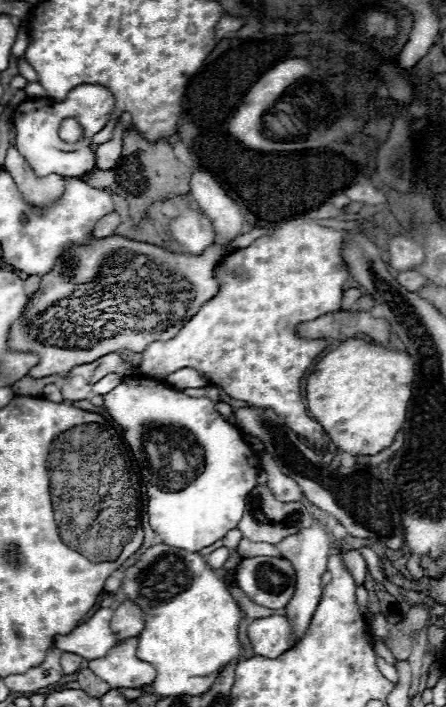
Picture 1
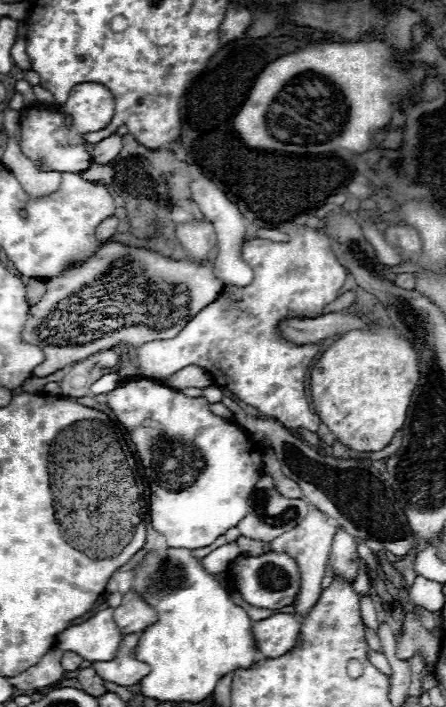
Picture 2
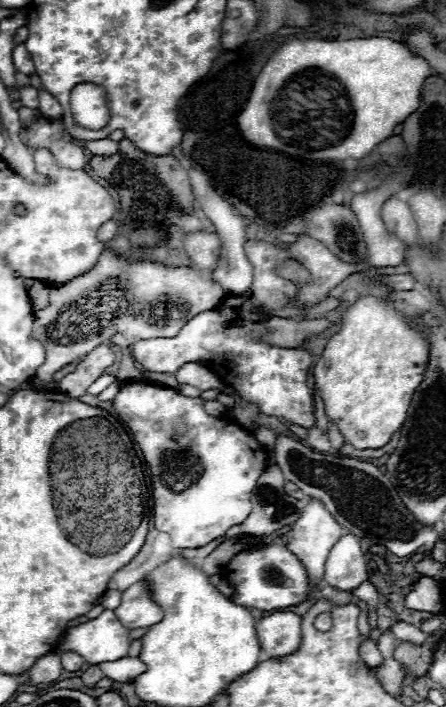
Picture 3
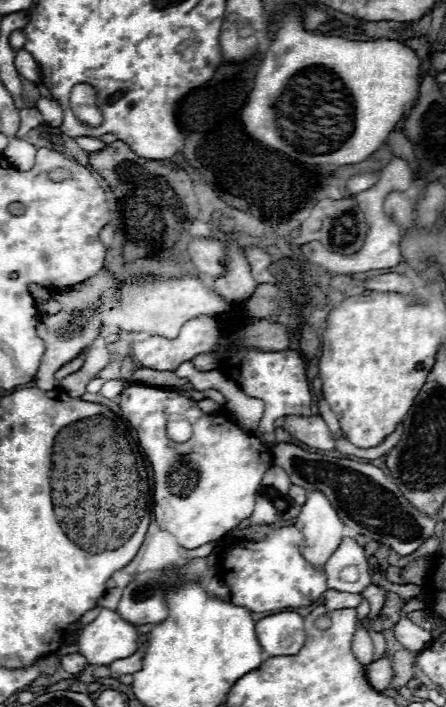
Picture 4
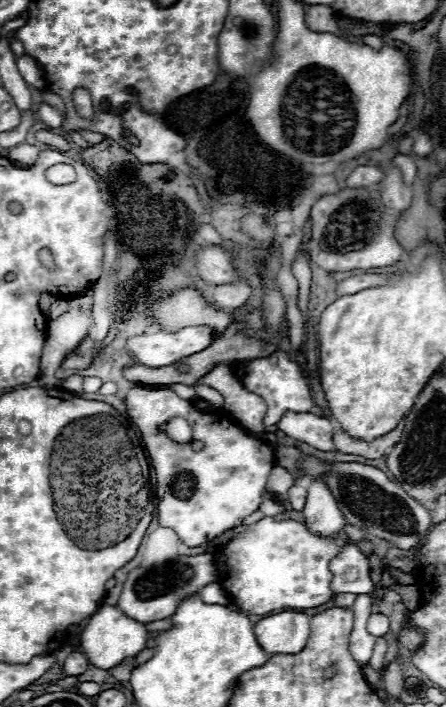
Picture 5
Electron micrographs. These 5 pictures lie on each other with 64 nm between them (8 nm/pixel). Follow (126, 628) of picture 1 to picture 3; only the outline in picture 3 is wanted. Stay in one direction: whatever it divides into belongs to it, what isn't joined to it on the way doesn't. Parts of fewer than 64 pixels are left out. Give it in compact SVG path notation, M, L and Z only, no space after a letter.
M144 580L132 584L128 590L122 592L122 604L114 610L114 614L128 630L148 628L160 622L164 616L160 606L150 598L150 592Z

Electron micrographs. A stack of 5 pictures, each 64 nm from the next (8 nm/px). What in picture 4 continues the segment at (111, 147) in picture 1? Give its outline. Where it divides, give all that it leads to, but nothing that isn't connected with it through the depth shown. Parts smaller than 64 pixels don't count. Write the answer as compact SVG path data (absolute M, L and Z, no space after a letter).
M76 138L76 142L86 152L94 152L94 150L104 150L106 148L106 142L102 142L98 138Z

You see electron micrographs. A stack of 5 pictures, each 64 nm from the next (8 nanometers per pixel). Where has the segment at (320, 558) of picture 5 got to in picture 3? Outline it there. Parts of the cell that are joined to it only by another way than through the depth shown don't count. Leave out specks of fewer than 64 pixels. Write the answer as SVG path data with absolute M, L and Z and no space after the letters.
M264 544L256 550L244 550L236 554L228 566L234 584L234 602L258 608L258 610L278 610L286 606L296 606L308 598L310 584L302 562L286 546Z

